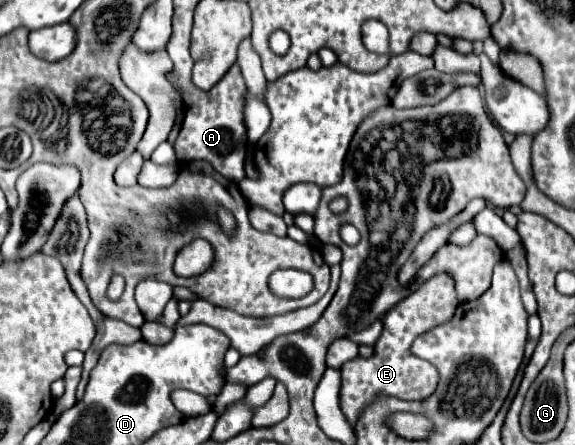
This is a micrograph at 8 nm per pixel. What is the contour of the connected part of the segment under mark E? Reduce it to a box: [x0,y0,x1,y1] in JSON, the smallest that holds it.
[340,273,456,427]

